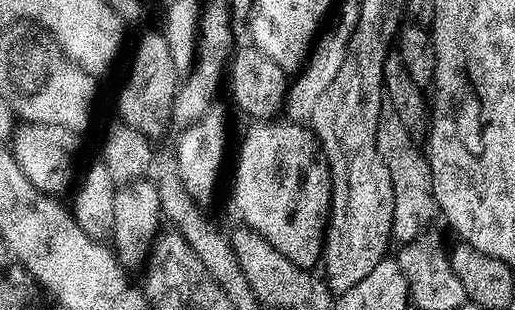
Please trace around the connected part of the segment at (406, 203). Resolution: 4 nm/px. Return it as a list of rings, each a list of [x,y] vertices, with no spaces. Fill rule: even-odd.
[[[389,118],[382,123],[376,135],[379,159],[385,164],[389,172],[389,180],[393,184],[393,228],[392,239],[396,243],[406,244],[415,241],[420,234],[428,229],[431,217],[436,217],[437,207],[433,196],[433,180],[431,179],[431,165],[426,157],[415,152],[412,139],[401,133],[398,121]]]

